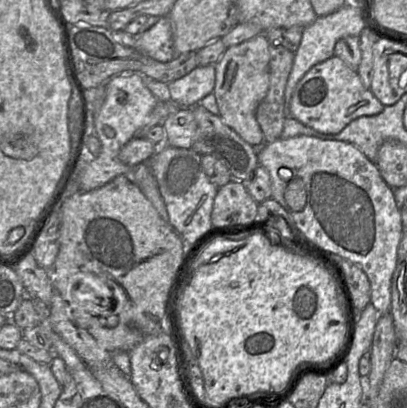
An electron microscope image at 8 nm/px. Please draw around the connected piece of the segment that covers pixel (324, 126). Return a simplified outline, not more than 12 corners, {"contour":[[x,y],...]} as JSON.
{"contour":[[333,56],[297,83],[290,115],[334,135],[384,107]]}

